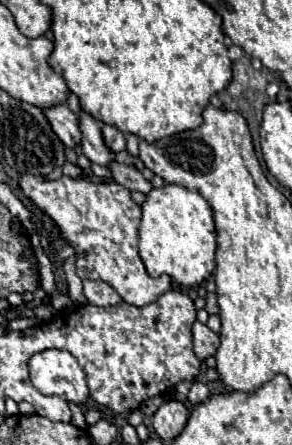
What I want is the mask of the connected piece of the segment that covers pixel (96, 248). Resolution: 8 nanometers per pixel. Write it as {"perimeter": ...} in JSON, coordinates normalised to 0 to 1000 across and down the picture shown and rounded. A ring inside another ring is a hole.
{"perimeter":[[[72,391],[58,404],[72,431],[154,481],[168,485],[209,521],[229,553],[257,557],[257,616],[277,629],[353,629],[380,638],[408,665],[455,688],[497,688],[531,679],[565,652],[586,647],[579,620],[510,625],[497,593],[476,575],[476,503],[483,463],[449,445],[449,431],[414,413],[325,413],[284,396],[243,400],[209,396],[195,404],[161,404],[154,396]]]}

